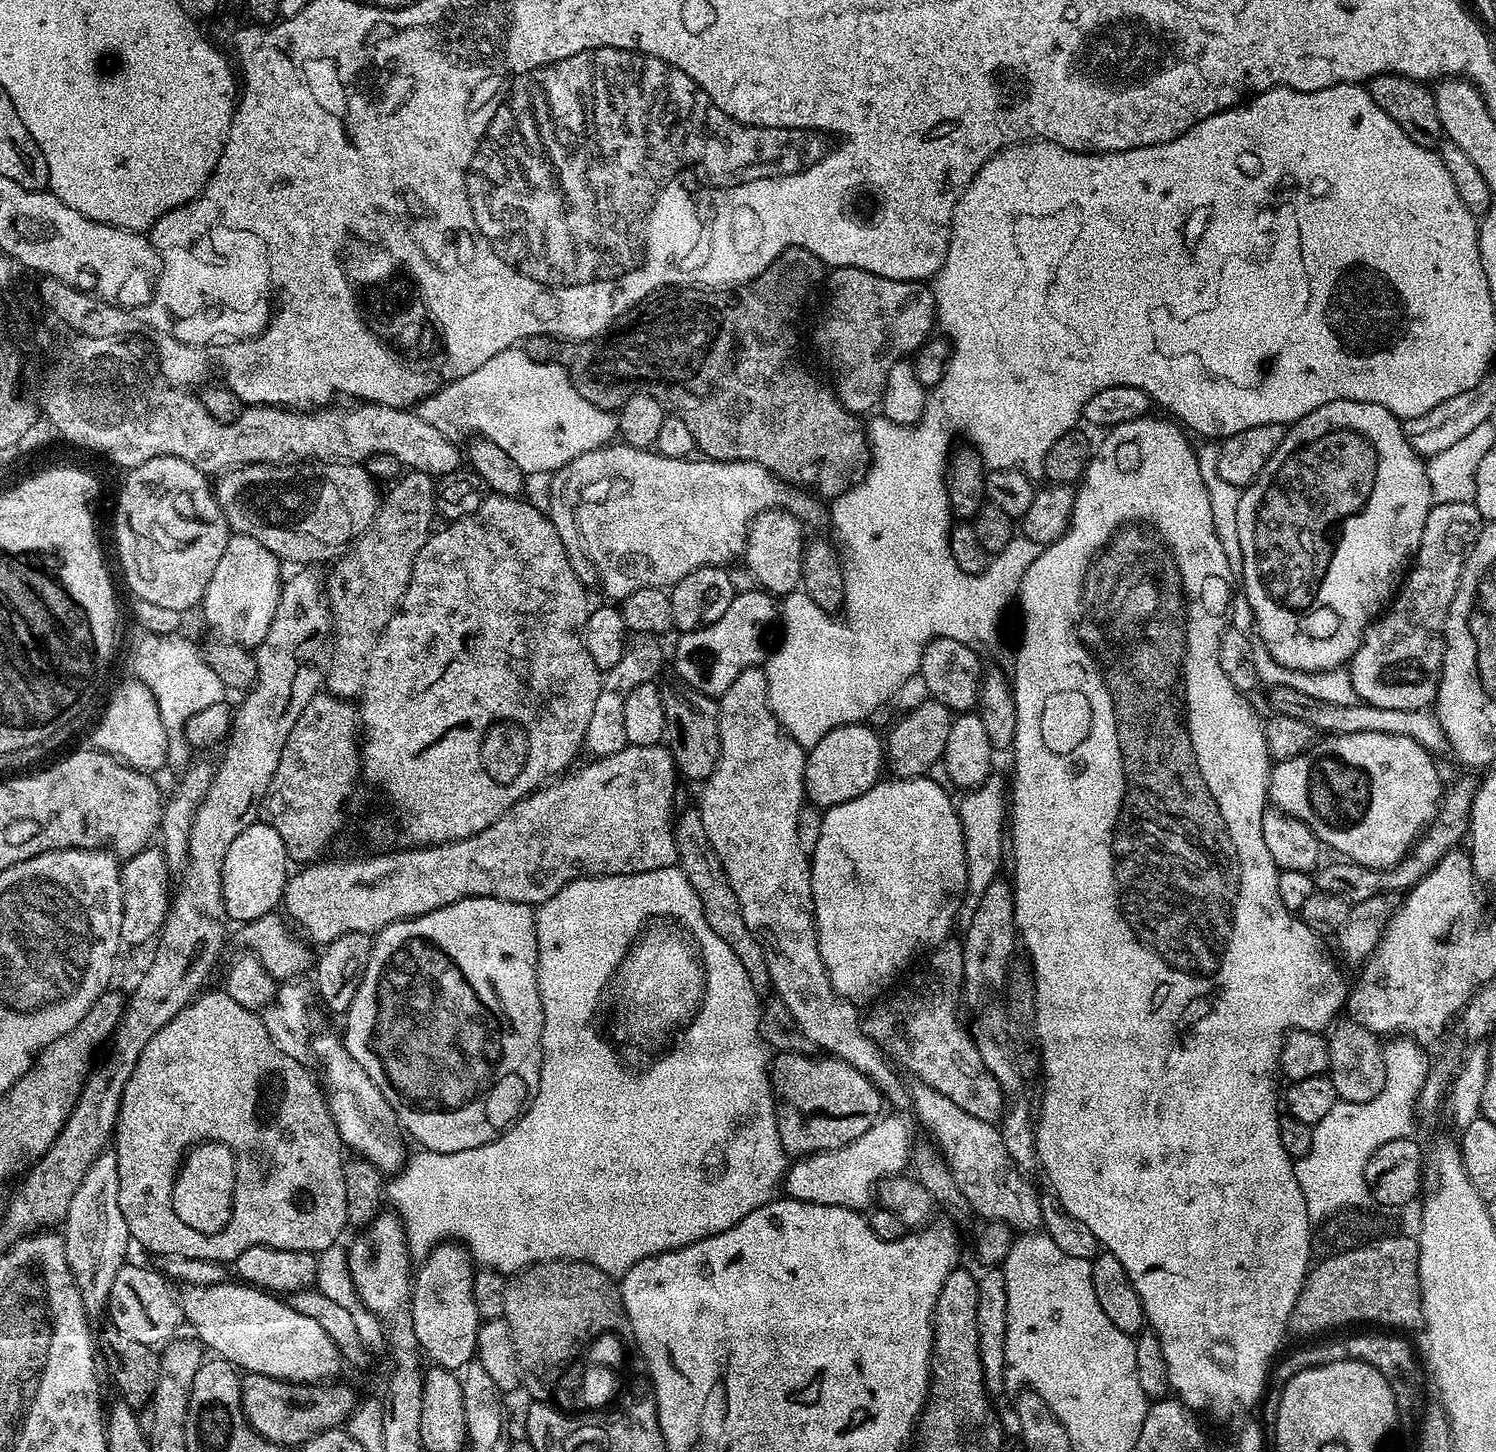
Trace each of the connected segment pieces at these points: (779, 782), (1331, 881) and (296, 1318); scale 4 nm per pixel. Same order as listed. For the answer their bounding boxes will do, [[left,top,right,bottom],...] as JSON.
[[698,666,910,1109],[1314,780,1477,893],[179,1282,342,1384]]

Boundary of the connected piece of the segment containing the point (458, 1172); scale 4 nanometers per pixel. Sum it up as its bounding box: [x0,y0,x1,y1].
[386,866,790,1278]

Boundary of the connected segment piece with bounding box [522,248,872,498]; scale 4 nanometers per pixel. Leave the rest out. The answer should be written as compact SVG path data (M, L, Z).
M787 248L762 274L758 274L755 280L749 284L739 285L735 290L705 290L695 286L669 286L663 290L657 290L645 300L640 300L629 312L623 312L616 320L614 333L616 341L612 345L600 344L599 339L582 340L579 343L571 340L560 340L556 336L530 336L523 341L522 352L524 356L534 358L534 362L543 364L557 364L568 371L572 384L594 406L598 406L607 412L616 412L626 403L635 392L650 394L665 410L682 418L686 426L690 426L690 434L694 438L696 448L709 460L749 460L769 468L775 476L793 486L808 486L812 484L811 491L817 497L835 498L864 481L864 475L868 473L868 465L872 458L872 450L868 442L866 424L857 413L850 411L836 397L835 391L827 383L824 384L816 376L808 373L806 365L800 361L800 332L796 329L796 323L804 312L804 303L808 300L808 291L812 284L825 279L826 266L810 250L805 248Z

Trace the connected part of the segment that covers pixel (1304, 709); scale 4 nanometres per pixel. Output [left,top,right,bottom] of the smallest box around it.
[1281,696,1447,754]

